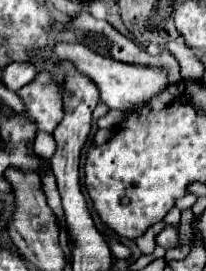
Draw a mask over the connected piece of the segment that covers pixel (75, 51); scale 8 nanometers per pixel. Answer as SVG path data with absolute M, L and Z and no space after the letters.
M58 43L52 47L52 57L62 63L72 63L82 75L94 81L94 85L100 89L100 99L110 107L110 109L120 109L124 113L136 111L138 107L144 107L152 97L156 97L160 91L168 87L164 71L154 71L154 69L142 69L134 65L124 65L114 59L106 59L88 47L82 47L80 43Z

